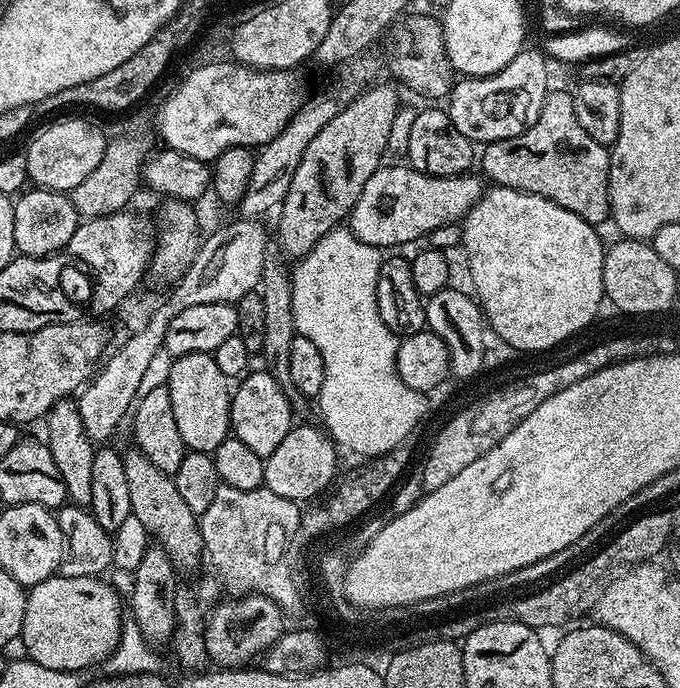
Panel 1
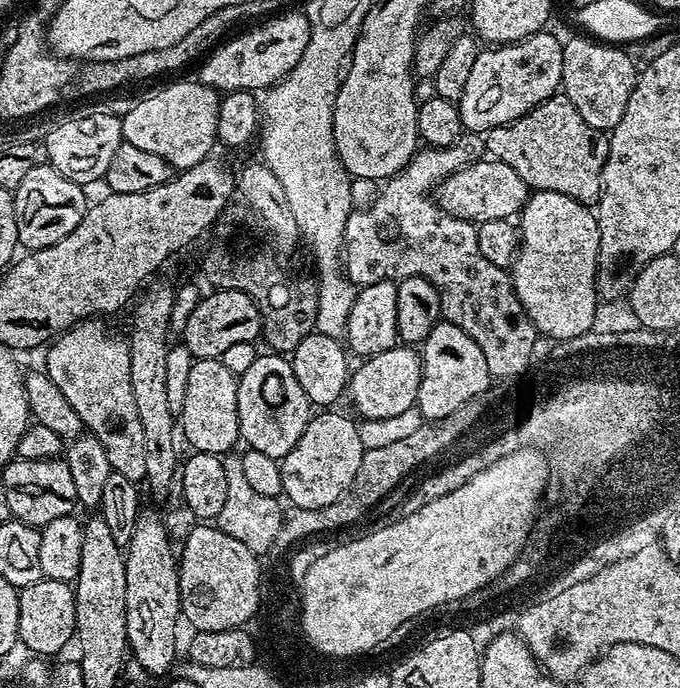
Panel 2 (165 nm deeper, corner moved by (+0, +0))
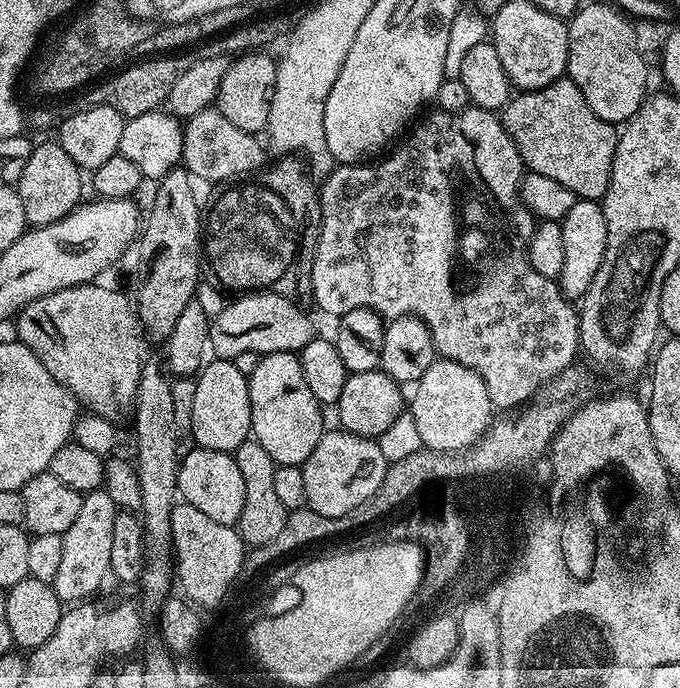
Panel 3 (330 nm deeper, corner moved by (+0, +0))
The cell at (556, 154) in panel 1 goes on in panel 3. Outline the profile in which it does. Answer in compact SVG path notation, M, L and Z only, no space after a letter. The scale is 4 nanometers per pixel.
M561 78L516 95L502 109L502 119L518 146L525 169L554 178L581 200L603 201L616 153L617 129L586 106L582 90L570 79Z

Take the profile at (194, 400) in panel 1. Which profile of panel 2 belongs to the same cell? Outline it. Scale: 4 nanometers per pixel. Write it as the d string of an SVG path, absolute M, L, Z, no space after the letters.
M218 358L211 360L193 359L190 378L186 382L186 398L178 414L178 428L188 439L189 449L223 457L231 453L240 440L238 426L237 376L230 374Z

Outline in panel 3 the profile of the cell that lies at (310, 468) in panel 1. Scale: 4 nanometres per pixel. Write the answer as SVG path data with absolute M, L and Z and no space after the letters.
M332 430L325 431L321 436L318 446L306 458L302 465L302 483L306 486L305 505L316 511L318 515L326 518L338 518L350 514L355 507L361 506L382 484L382 478L386 474L389 461L384 459L379 443L375 439L366 436L353 436L351 434L339 434L335 436Z

